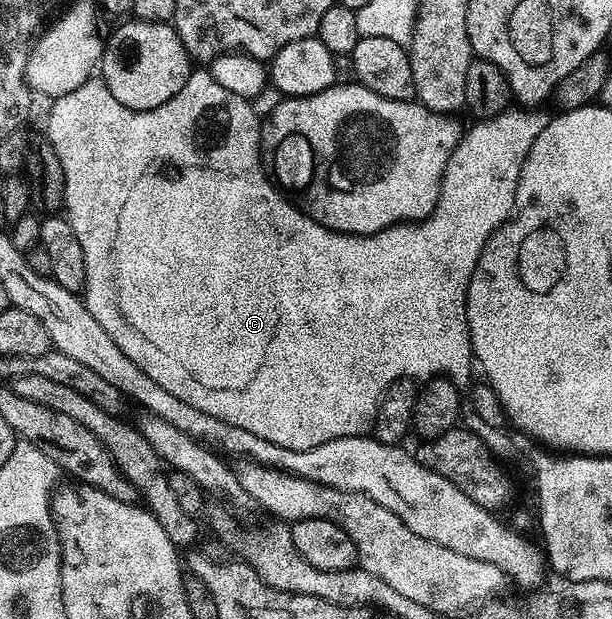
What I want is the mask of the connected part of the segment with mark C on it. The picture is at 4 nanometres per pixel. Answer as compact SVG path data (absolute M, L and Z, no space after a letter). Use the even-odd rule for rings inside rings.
M197 69L190 73L187 84L183 84L183 88L179 88L179 92L175 92L175 96L171 96L171 100L167 100L167 104L159 104L159 108L154 110L132 110L123 104L119 104L119 100L115 100L115 96L111 96L111 88L107 88L107 84L97 76L89 78L79 88L67 92L50 105L53 107L49 110L49 138L47 138L47 142L48 145L55 148L55 156L59 156L59 164L63 168L63 176L65 177L65 205L63 210L68 217L71 228L75 228L75 237L79 239L79 244L83 248L83 264L85 265L83 301L85 307L91 312L91 316L95 316L95 320L99 320L99 324L103 324L107 336L111 336L111 340L115 340L115 344L119 344L119 348L123 353L132 362L139 364L139 368L143 368L143 372L147 372L147 376L151 376L151 380L155 380L155 384L159 384L159 388L167 388L167 392L171 392L171 396L179 396L179 400L187 400L187 404L191 404L191 408L199 408L199 412L207 412L207 416L215 416L215 420L235 424L235 428L244 428L246 432L255 432L255 436L263 436L263 440L271 440L271 444L279 444L279 448L291 448L292 450L319 448L319 444L327 444L327 440L368 435L373 429L374 420L377 419L377 406L381 403L383 391L392 382L398 382L401 378L428 380L444 376L452 378L458 388L468 387L471 382L469 377L472 376L473 370L475 374L473 345L471 344L469 321L467 320L467 288L469 287L469 281L479 264L479 256L483 252L487 240L493 235L493 231L499 229L514 213L517 205L517 185L523 168L523 160L527 160L527 152L531 152L531 144L539 136L539 132L543 132L543 128L550 120L550 115L548 113L540 114L542 111L537 108L510 108L490 118L474 121L473 130L466 129L462 133L461 143L457 145L455 152L451 152L451 160L447 160L447 168L443 172L443 180L441 181L441 195L435 204L433 213L420 220L398 222L374 234L341 234L337 230L328 230L323 224L311 220L311 216L304 214L297 205L282 194L271 181L269 175L265 173L265 166L261 162L262 119L259 114L257 118L256 112L253 111L254 103L243 96L235 96L235 92L227 92L227 88L223 88L223 84L219 84L219 80L215 80L215 76L209 73L208 69Z

